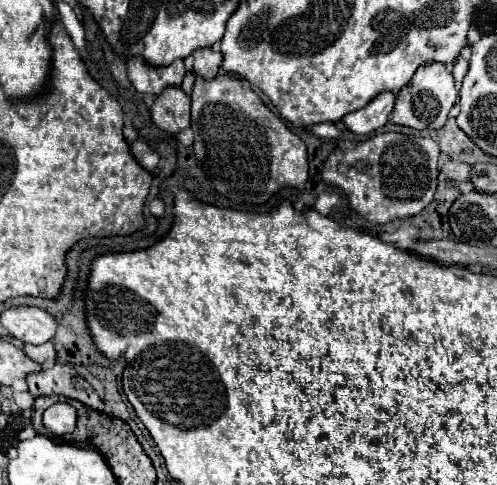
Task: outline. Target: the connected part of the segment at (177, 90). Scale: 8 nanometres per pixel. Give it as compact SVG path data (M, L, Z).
M166 86L150 108L152 122L168 134L190 126L190 96L180 86Z

